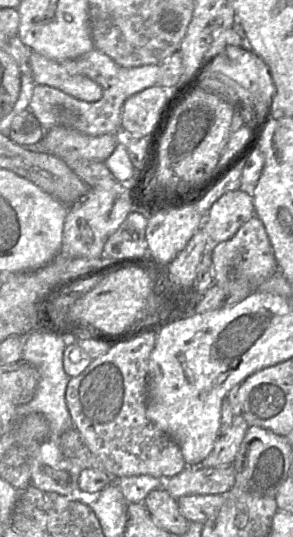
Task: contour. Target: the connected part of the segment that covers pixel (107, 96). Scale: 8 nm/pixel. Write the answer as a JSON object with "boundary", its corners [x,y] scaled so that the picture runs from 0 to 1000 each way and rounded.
{"boundary":[[[328,89],[256,110],[253,117],[256,134],[338,156],[352,168],[352,179],[331,190],[290,190],[201,166],[123,156],[99,205],[157,246],[188,235],[215,235],[304,253],[399,250],[416,242],[413,207],[427,188],[502,164],[539,158],[546,121],[420,127]]]}

